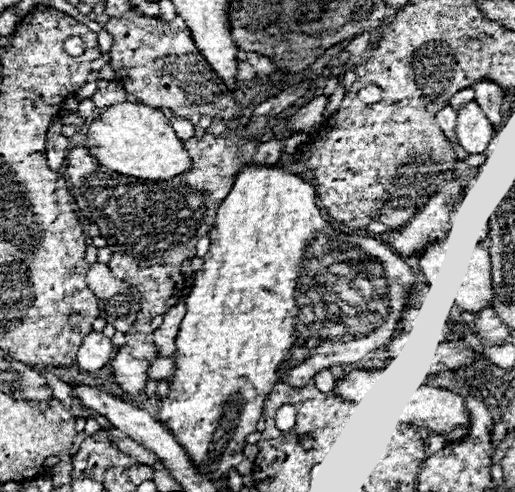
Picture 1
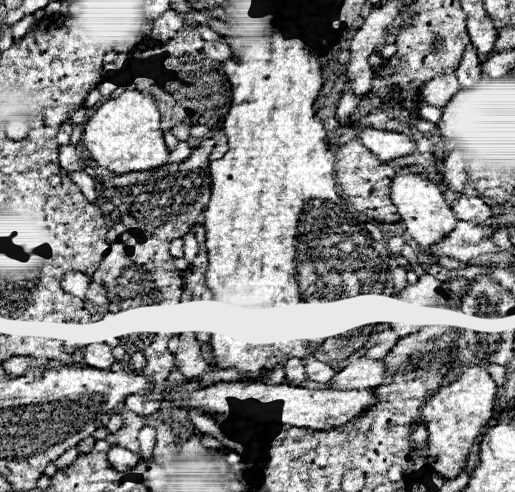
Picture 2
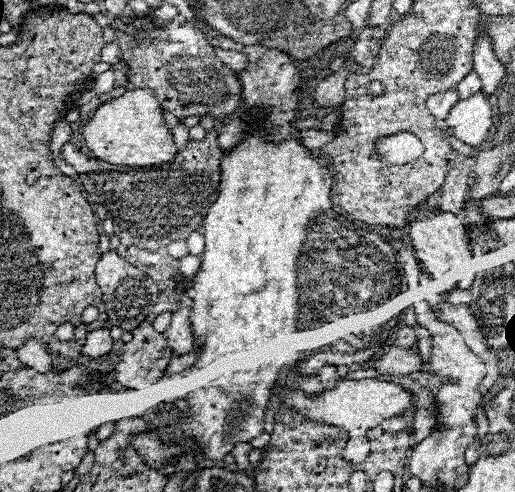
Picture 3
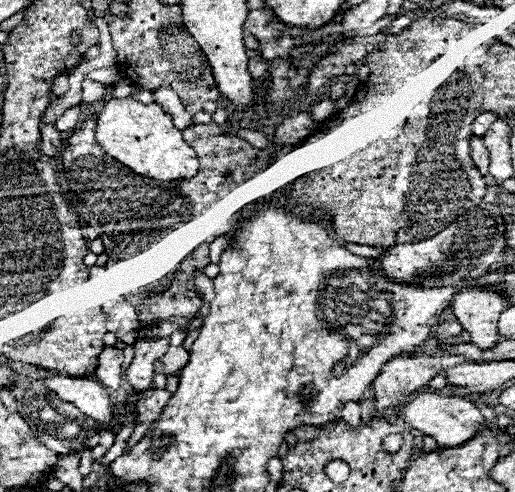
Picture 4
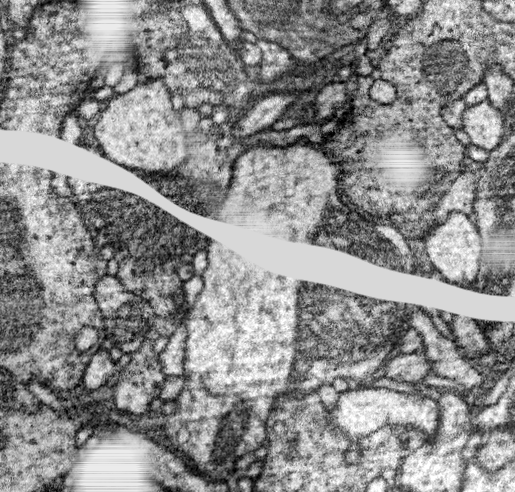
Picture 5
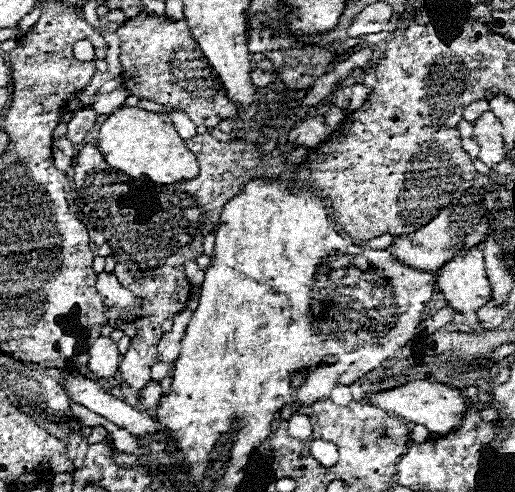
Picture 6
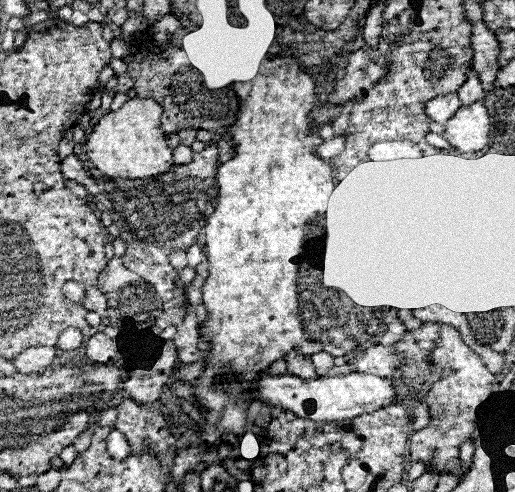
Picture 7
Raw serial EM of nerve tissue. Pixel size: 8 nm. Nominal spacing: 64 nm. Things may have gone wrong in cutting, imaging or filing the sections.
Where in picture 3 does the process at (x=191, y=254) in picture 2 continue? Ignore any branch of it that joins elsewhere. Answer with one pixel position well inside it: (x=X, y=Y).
(x=197, y=242)

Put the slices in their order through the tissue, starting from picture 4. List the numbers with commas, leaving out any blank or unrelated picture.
4, 6, 1, 5, 3, 7, 2

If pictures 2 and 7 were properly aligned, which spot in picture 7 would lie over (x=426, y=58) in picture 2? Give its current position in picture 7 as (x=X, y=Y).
(x=426, y=72)

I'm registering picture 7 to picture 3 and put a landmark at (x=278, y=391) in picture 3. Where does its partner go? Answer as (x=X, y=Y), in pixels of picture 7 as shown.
(x=276, y=385)

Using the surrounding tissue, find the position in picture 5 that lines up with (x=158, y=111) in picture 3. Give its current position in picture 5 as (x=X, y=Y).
(x=167, y=102)

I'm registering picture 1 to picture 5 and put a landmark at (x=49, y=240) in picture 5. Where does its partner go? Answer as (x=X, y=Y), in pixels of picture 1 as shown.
(x=41, y=223)

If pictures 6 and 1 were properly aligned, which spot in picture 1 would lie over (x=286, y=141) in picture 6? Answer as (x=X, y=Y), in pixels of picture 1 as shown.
(x=277, y=135)

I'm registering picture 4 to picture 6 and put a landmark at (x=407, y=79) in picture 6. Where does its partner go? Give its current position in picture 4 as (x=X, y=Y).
(x=402, y=71)

